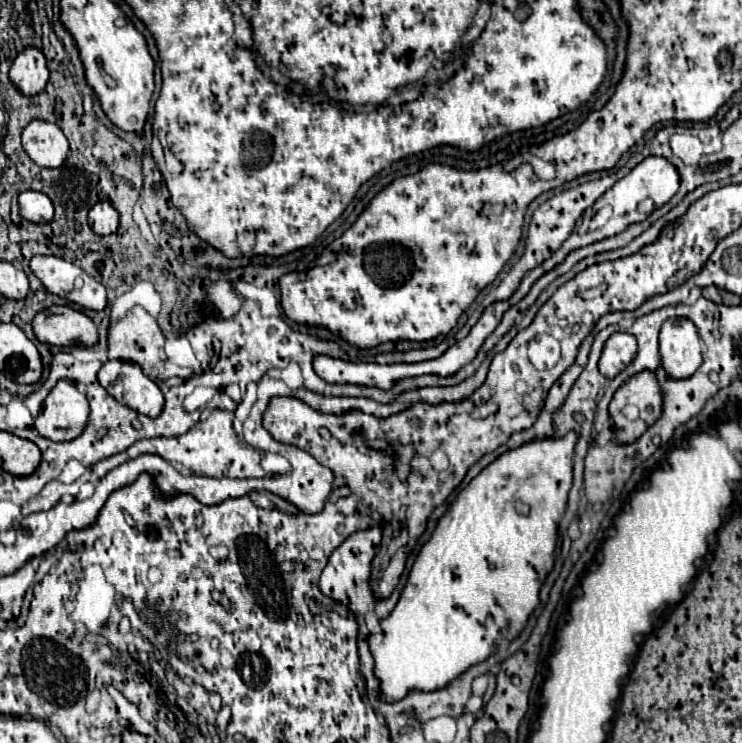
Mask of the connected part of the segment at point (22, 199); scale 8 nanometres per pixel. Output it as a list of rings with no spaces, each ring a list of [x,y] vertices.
[[[36,191],[20,193],[18,207],[20,207],[20,215],[30,223],[44,225],[44,223],[50,223],[54,215],[52,201],[44,193],[36,193]]]

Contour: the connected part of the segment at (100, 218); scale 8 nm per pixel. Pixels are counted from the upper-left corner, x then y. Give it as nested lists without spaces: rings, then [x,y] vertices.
[[[100,201],[90,209],[88,223],[94,233],[110,235],[110,233],[116,233],[118,229],[118,213],[108,201]]]

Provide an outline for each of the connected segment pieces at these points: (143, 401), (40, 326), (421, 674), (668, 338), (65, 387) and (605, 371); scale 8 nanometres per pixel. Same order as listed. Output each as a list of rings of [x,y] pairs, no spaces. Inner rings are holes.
[[[106,361],[98,379],[118,403],[148,417],[158,417],[162,413],[164,395],[160,387],[142,373],[140,365],[130,361]]]
[[[52,305],[34,317],[34,333],[40,343],[48,345],[84,345],[90,347],[98,341],[96,325],[90,317],[70,307]]]
[[[568,433],[566,437],[560,439],[536,439],[536,441],[528,441],[528,445],[522,445],[520,449],[512,449],[504,455],[500,455],[496,461],[492,461],[488,467],[484,467],[456,497],[456,501],[450,505],[450,509],[442,515],[442,519],[438,521],[430,541],[422,547],[422,551],[418,553],[408,583],[394,607],[394,611],[380,621],[380,633],[372,635],[374,641],[370,641],[370,651],[372,657],[376,661],[374,665],[374,675],[380,681],[380,699],[386,703],[396,703],[400,699],[404,699],[408,695],[408,691],[436,691],[442,689],[444,685],[448,685],[450,681],[454,681],[456,677],[460,677],[460,673],[464,673],[466,669],[470,669],[476,663],[486,661],[494,651],[496,651],[496,641],[498,639],[506,639],[512,641],[520,635],[520,631],[526,627],[526,621],[530,617],[530,613],[536,609],[538,605],[538,593],[540,587],[544,583],[544,579],[548,577],[548,573],[554,567],[554,549],[558,543],[558,523],[566,511],[566,499],[568,499],[568,491],[572,487],[572,457],[574,457],[574,445],[576,445],[578,435],[576,433]],[[524,503],[528,505],[528,513],[520,515],[516,511],[516,505]]]
[[[668,319],[660,329],[660,365],[670,379],[686,379],[702,365],[702,341],[688,319]]]
[[[58,381],[44,399],[34,427],[46,439],[72,441],[86,429],[88,415],[86,395],[82,395],[74,383]]]
[[[614,333],[602,351],[600,357],[600,373],[606,379],[614,379],[620,371],[624,371],[632,359],[636,357],[636,337],[628,333]]]

